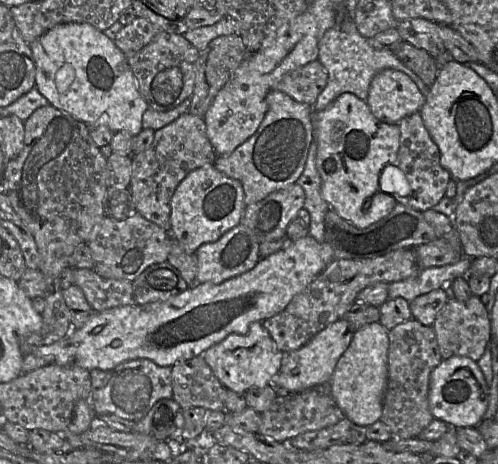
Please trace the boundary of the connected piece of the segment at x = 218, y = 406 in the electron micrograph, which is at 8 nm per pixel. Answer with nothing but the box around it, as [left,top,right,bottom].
[171,356,225,411]

